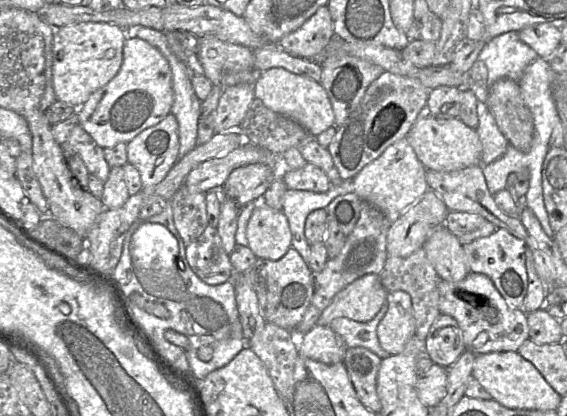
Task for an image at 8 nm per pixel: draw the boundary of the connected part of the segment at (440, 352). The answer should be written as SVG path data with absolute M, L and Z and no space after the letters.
M440 314L427 333L424 349L434 364L445 368L453 365L466 350L457 321L450 315Z

